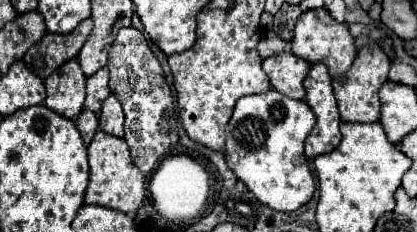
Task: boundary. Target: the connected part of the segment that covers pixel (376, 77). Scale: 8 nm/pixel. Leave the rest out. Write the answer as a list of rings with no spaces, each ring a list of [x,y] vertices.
[[[370,42],[362,50],[358,50],[358,56],[356,56],[354,64],[350,66],[350,70],[332,82],[342,122],[376,122],[376,120],[380,120],[378,90],[388,80],[388,70],[390,70],[390,60],[376,42]]]

